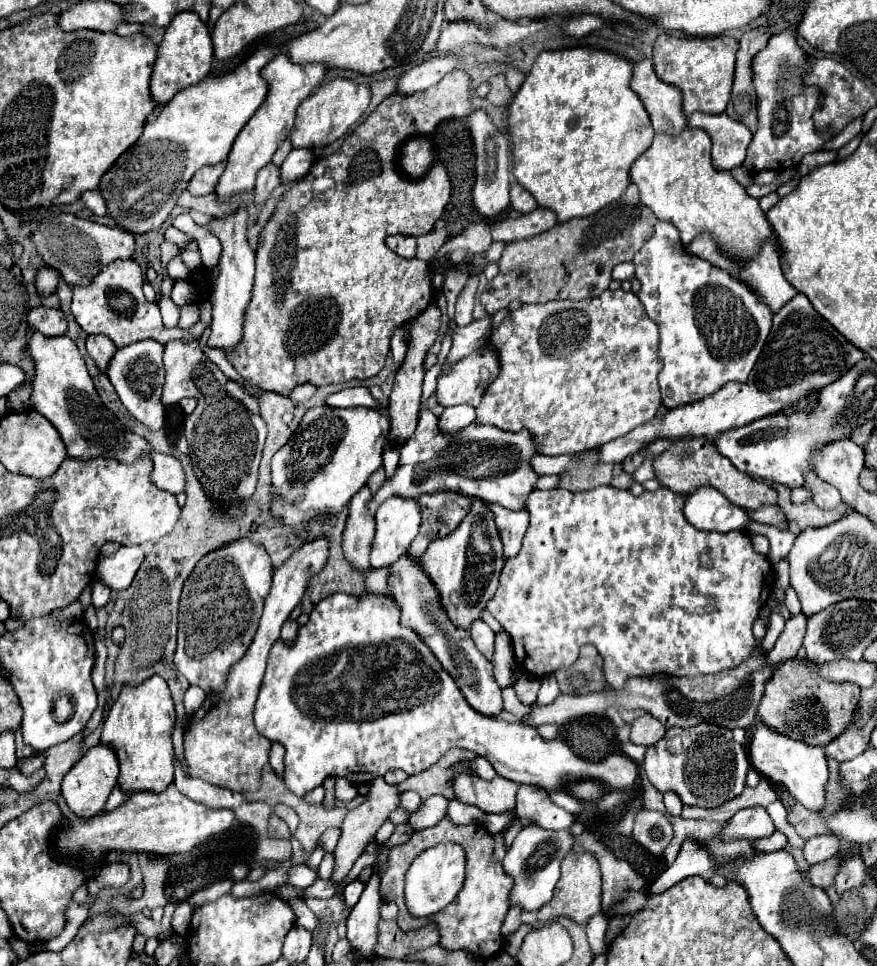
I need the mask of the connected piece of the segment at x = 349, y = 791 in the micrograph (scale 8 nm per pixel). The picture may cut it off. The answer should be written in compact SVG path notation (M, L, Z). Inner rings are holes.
M345 778L337 780L337 784L335 784L335 798L337 798L337 800L349 802L349 800L353 800L355 796L357 796L357 790L355 790L355 786L353 786L351 782L347 782Z

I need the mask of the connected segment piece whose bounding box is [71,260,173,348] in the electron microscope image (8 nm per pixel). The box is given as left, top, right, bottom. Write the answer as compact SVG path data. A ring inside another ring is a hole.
M117 260L117 264L111 264L109 268L101 266L99 274L85 286L73 288L73 304L71 312L77 320L77 324L85 330L85 334L105 334L115 342L117 348L129 346L133 342L153 338L161 344L167 344L173 340L173 330L167 330L161 322L161 312L155 302L147 302L143 292L143 268L133 260ZM115 292L125 292L133 298L133 308L111 308L109 296Z

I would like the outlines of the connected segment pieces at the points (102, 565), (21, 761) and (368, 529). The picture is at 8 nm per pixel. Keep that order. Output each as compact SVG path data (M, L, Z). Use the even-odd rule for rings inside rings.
M121 546L115 554L111 556L99 556L97 562L97 578L111 590L111 592L121 592L129 588L135 572L139 570L145 554L141 546L125 548Z
M33 754L29 758L17 758L17 770L23 774L23 776L29 776L31 772L37 772L41 766L45 764L45 756L43 754Z
M365 484L365 488L361 488L361 492L357 492L357 496L353 496L353 500L349 502L351 514L343 532L345 560L361 574L367 574L371 570L369 548L375 536L375 520L365 512L365 504L369 502L369 498L371 498L371 490Z

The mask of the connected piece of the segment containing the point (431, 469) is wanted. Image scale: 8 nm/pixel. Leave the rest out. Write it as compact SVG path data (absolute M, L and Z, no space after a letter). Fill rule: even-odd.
M449 326L446 328L442 346L435 366L427 370L424 376L421 396L421 418L409 440L401 444L399 466L391 478L387 478L381 488L373 494L367 504L369 514L375 514L377 508L391 496L419 498L429 492L457 492L465 496L477 496L481 500L497 502L509 510L523 510L529 492L535 490L539 474L531 466L531 458L539 454L537 444L529 432L505 432L493 426L483 426L471 422L455 434L445 434L439 428L439 418L433 416L427 407L427 399L435 392L437 378L444 364L452 339Z

